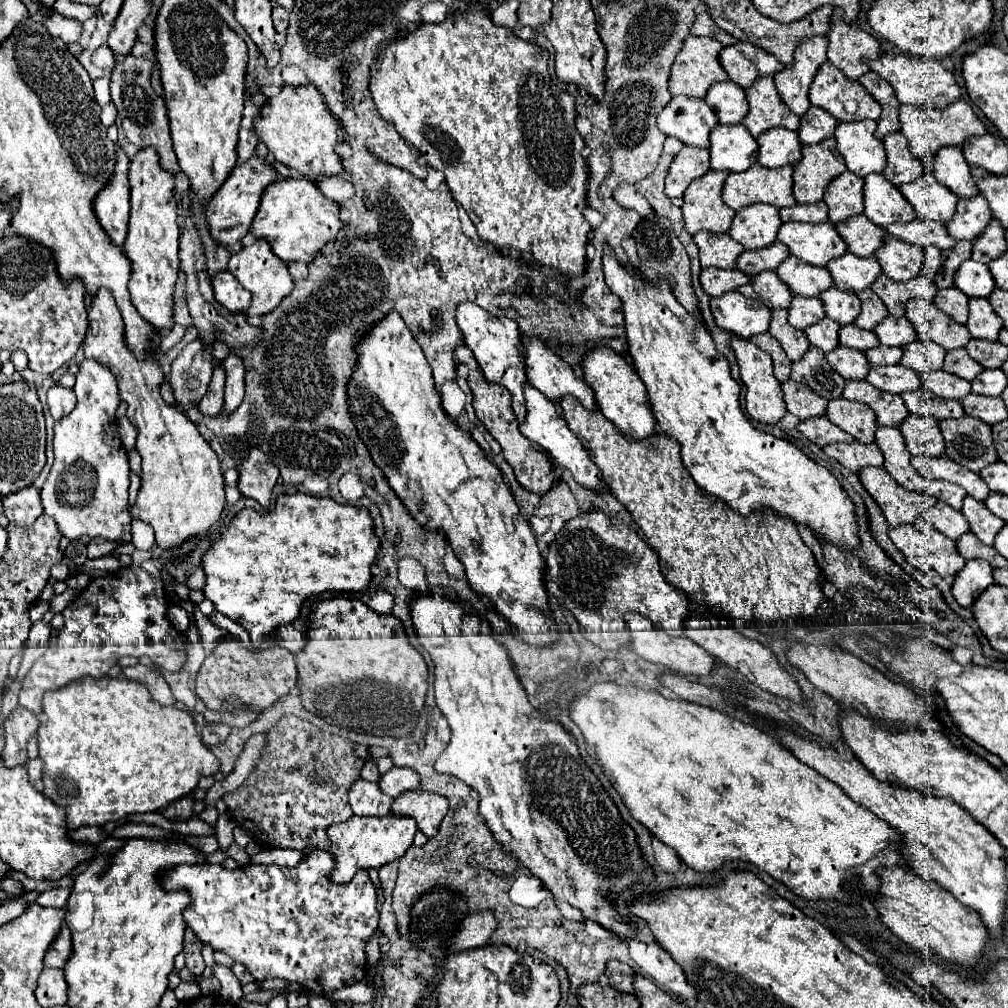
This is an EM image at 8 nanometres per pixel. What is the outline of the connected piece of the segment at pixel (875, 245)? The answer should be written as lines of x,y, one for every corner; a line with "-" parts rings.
865,215
847,217
845,221
835,223
837,233
847,243
847,249
859,257
871,257
883,245
883,239
887,231
873,221
869,221

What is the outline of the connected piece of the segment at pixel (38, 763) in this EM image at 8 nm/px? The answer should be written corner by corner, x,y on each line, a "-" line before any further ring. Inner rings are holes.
37,757
37,759
31,759
27,763
27,773
29,773
29,783
41,791
43,789
43,781
41,781
41,769
43,769
43,761

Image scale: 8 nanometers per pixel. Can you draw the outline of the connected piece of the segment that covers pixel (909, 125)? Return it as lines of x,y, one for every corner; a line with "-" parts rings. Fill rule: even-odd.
963,99
947,105
945,109
901,105
899,107
899,121
901,121
901,133
905,135
911,153
917,157
923,157
925,153
935,153
943,145
963,145
963,141
967,141
969,137
987,133
981,119
973,113
973,109

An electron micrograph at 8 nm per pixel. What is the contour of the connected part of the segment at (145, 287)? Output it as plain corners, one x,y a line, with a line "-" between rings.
151,147
141,149
131,161
131,219
123,253
131,261
129,293
139,315
157,331
171,329
173,321
173,289
179,273
179,223
177,201
173,197
173,175
163,171
159,157

